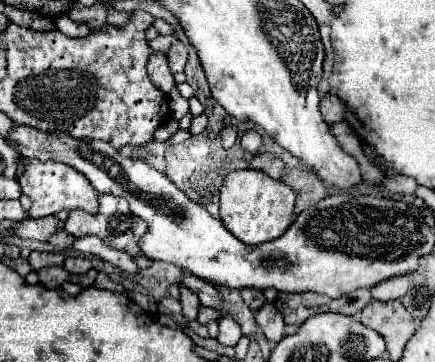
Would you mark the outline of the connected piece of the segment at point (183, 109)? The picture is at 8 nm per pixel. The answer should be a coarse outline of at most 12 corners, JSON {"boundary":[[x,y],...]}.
{"boundary":[[174,87],[168,93],[172,117],[180,121],[188,113],[188,99]]}

